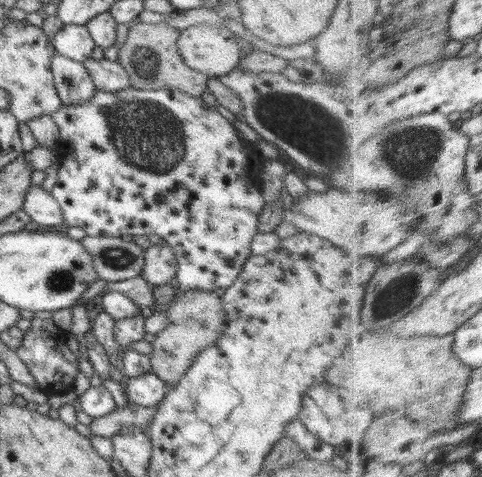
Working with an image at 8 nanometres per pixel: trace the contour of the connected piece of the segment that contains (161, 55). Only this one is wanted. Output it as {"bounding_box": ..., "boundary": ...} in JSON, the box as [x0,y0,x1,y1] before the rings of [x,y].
{"bounding_box":[118,21,208,97],"boundary":[[[133,21],[129,24],[128,38],[118,50],[118,62],[124,67],[130,78],[130,84],[137,89],[175,88],[201,97],[207,91],[208,75],[191,69],[184,61],[176,44],[180,31],[169,24],[143,23]]]}

